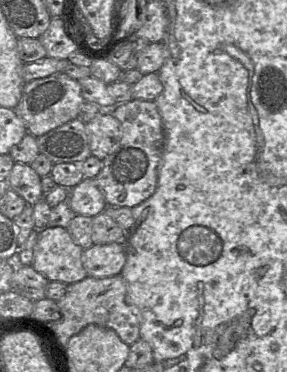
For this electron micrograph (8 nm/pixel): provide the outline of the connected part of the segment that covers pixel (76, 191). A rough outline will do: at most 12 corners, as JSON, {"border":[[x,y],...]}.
{"border":[[94,179],[68,190],[75,215],[95,217],[107,207]]}

